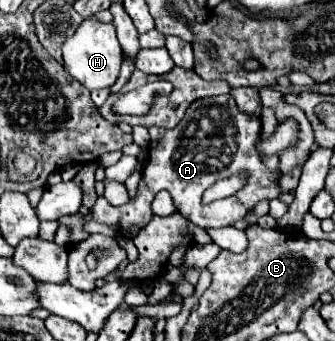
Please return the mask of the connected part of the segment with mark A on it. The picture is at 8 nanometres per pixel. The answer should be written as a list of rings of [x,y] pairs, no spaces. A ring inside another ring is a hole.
[[[230,93],[210,97],[210,99],[198,99],[190,103],[186,109],[184,119],[174,129],[164,127],[148,127],[150,131],[150,147],[148,147],[148,163],[144,167],[144,175],[140,179],[136,197],[130,199],[122,207],[112,207],[102,195],[98,195],[96,203],[90,207],[90,215],[94,221],[104,223],[114,229],[112,237],[92,235],[86,241],[80,241],[70,247],[68,251],[68,283],[82,291],[94,291],[96,281],[106,277],[114,267],[118,267],[126,259],[126,249],[120,245],[120,233],[130,233],[132,227],[144,229],[146,223],[152,219],[150,203],[156,197],[158,191],[168,189],[168,193],[174,199],[176,209],[196,223],[198,227],[226,227],[234,221],[240,221],[250,209],[256,207],[262,199],[274,199],[280,195],[278,181],[268,171],[268,167],[262,163],[260,155],[254,149],[254,141],[262,129],[262,123],[254,115],[246,115],[238,111],[234,97]],[[236,173],[246,173],[246,185],[234,193],[232,197],[224,198],[210,203],[208,207],[202,205],[200,197],[202,193],[216,183],[218,179],[232,177]],[[92,249],[104,249],[104,257],[98,263],[98,271],[90,271],[86,265],[86,255]]]

